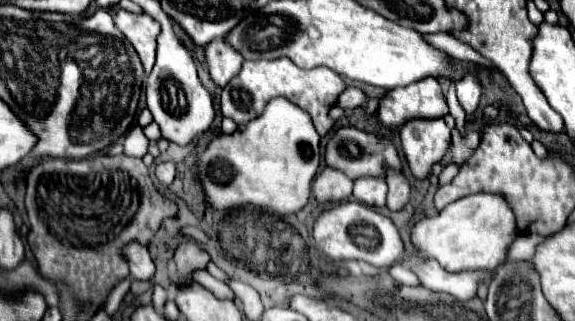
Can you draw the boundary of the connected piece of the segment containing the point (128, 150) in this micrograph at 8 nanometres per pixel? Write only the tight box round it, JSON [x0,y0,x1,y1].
[124,125,148,157]

